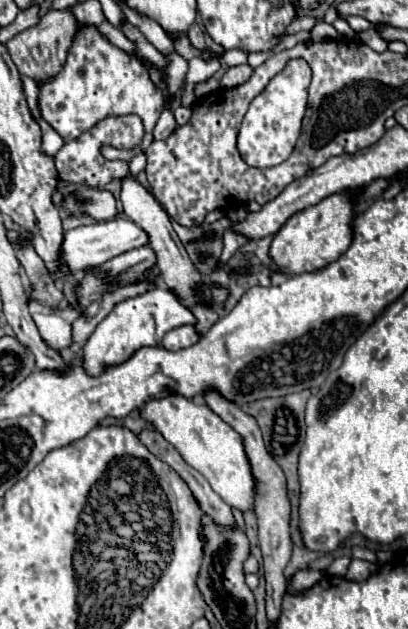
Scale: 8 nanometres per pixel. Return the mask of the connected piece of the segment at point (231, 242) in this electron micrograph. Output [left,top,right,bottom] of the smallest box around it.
[217,229,250,267]

